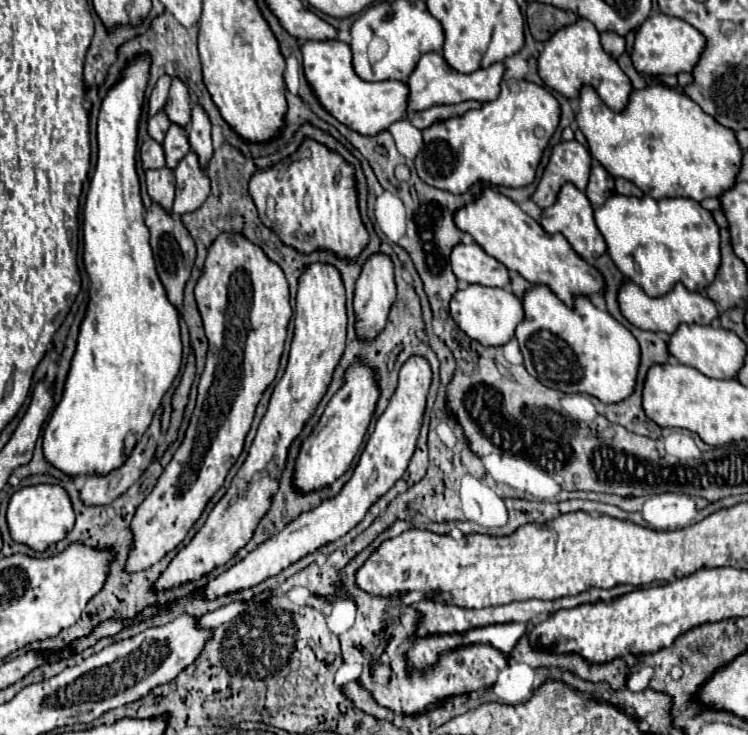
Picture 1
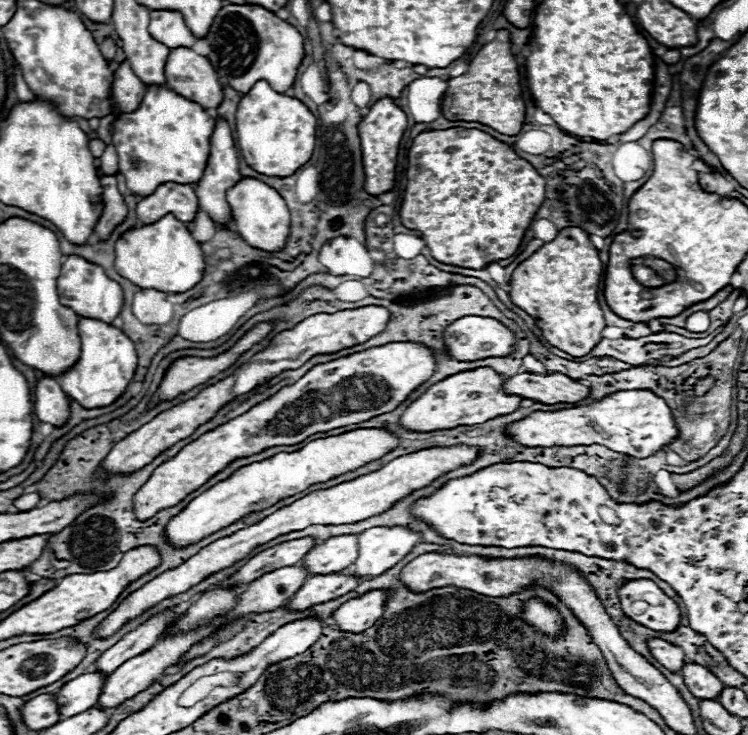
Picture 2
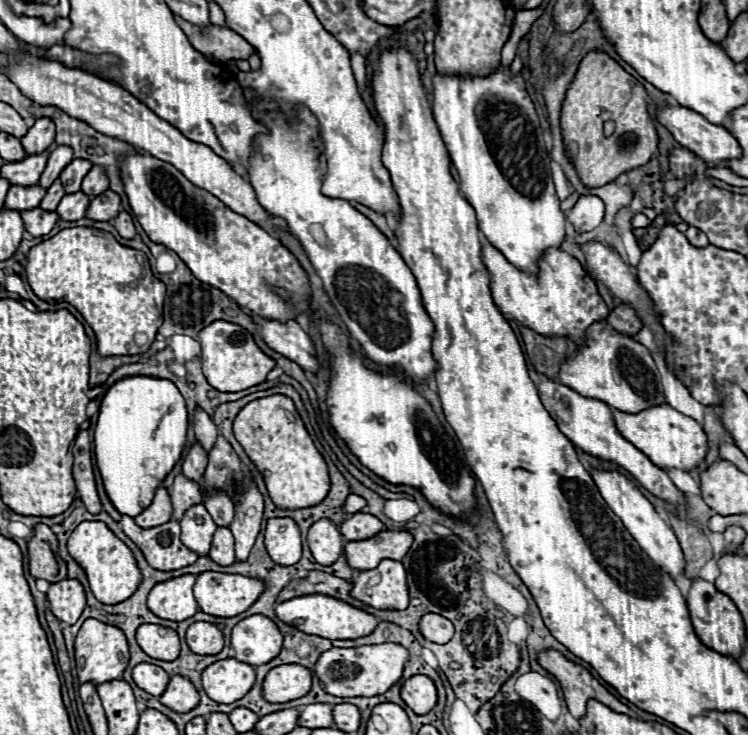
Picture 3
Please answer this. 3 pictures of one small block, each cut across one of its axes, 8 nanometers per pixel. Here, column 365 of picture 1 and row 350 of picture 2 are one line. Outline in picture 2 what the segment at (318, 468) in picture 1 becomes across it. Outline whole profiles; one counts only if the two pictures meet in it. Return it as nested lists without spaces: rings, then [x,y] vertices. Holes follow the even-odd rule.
[[[392,342],[380,348],[368,348],[364,352],[318,364],[310,372],[306,372],[296,384],[284,386],[266,402],[206,432],[198,440],[184,446],[174,458],[160,464],[146,480],[146,484],[134,494],[132,510],[136,512],[138,520],[148,520],[160,510],[184,500],[190,492],[200,488],[204,482],[208,482],[208,478],[212,478],[236,458],[258,454],[272,446],[298,444],[310,434],[358,424],[374,416],[392,412],[434,372],[434,350],[420,342]]]

